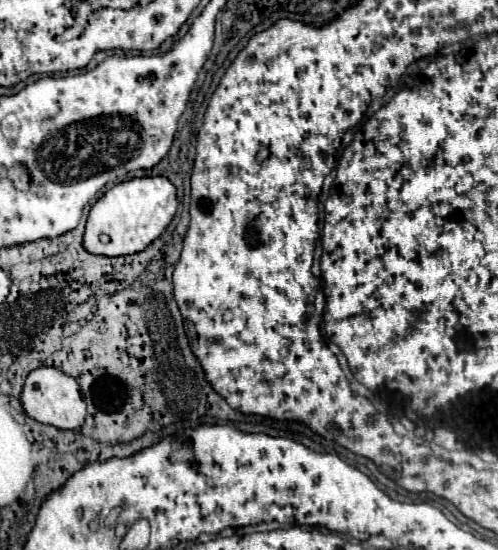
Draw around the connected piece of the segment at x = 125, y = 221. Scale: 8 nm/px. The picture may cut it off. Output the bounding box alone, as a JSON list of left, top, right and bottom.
[83,177,177,257]

